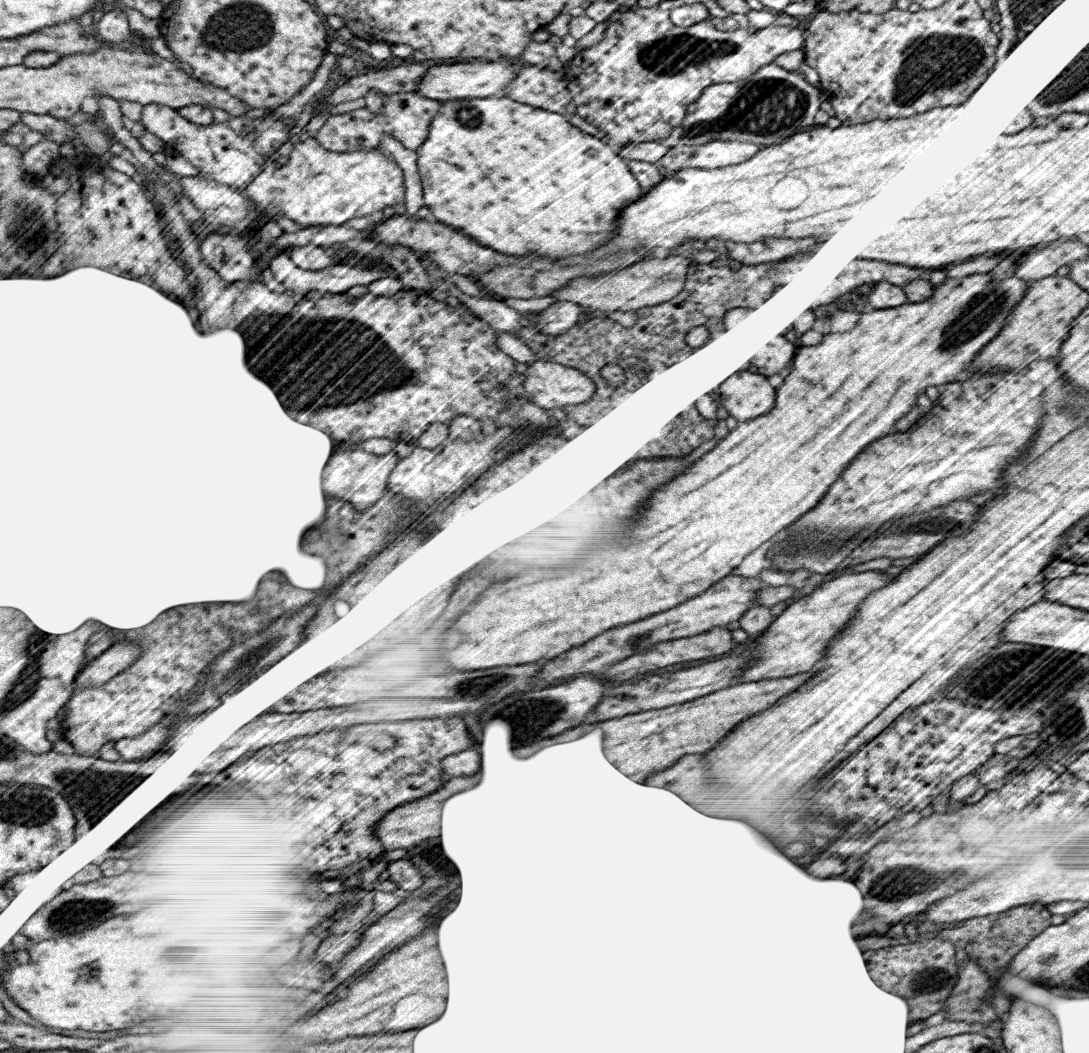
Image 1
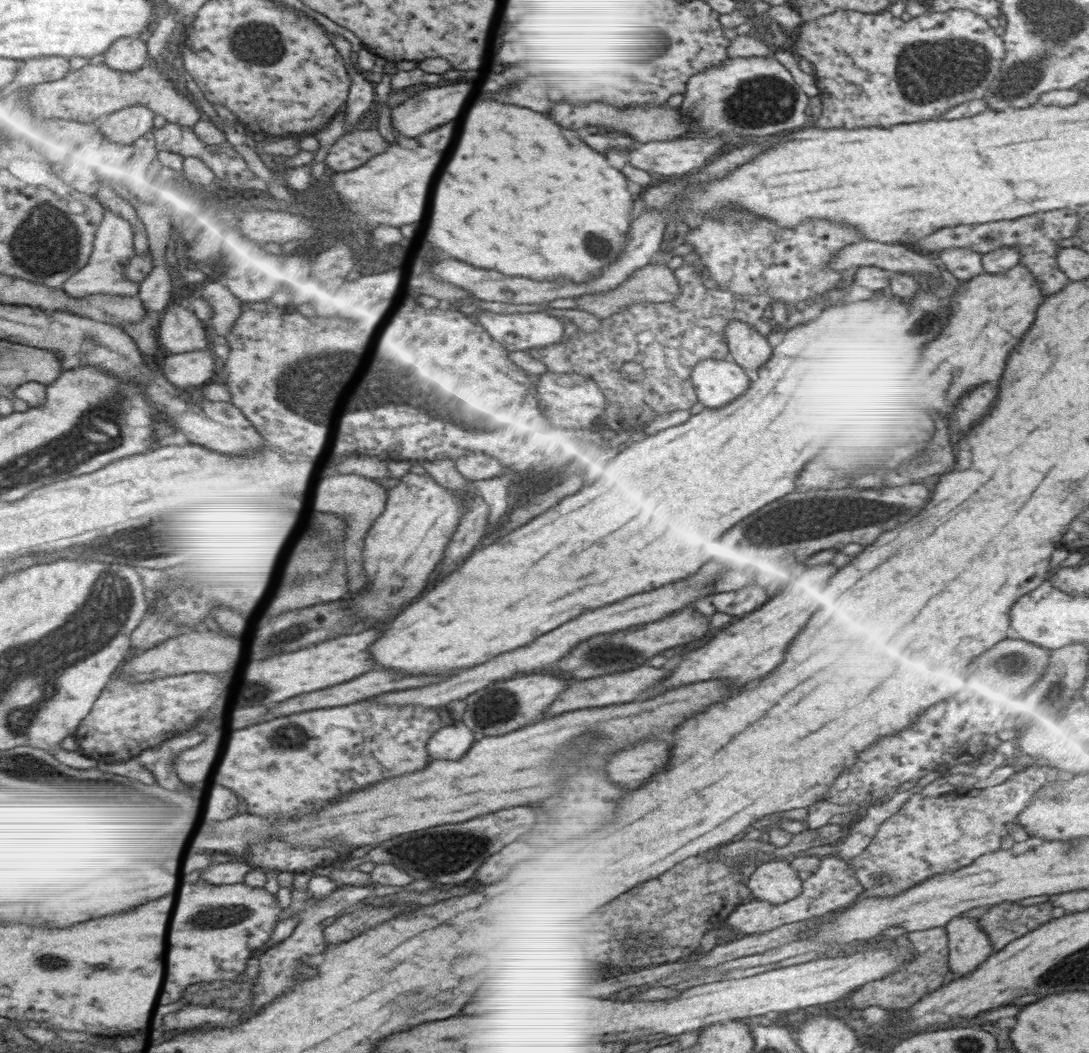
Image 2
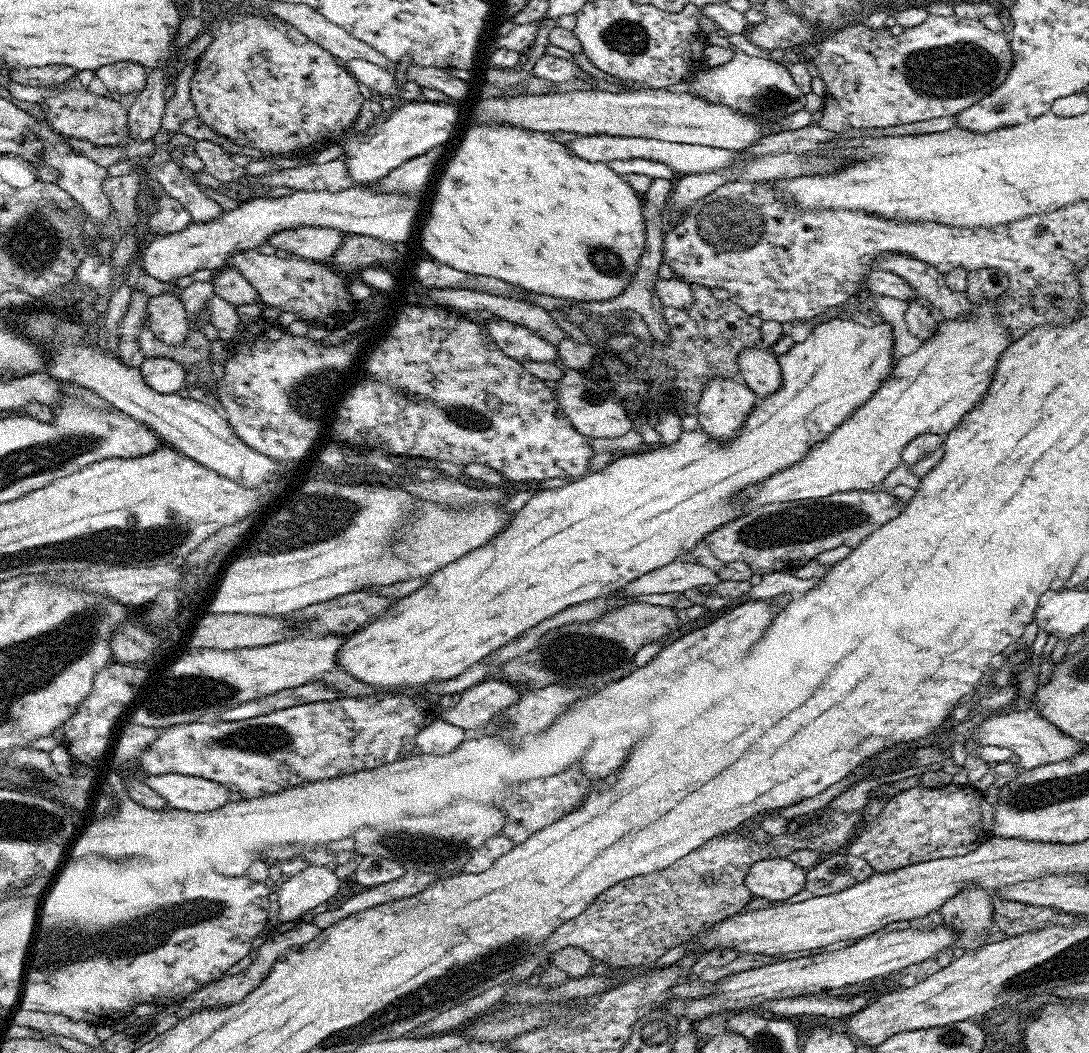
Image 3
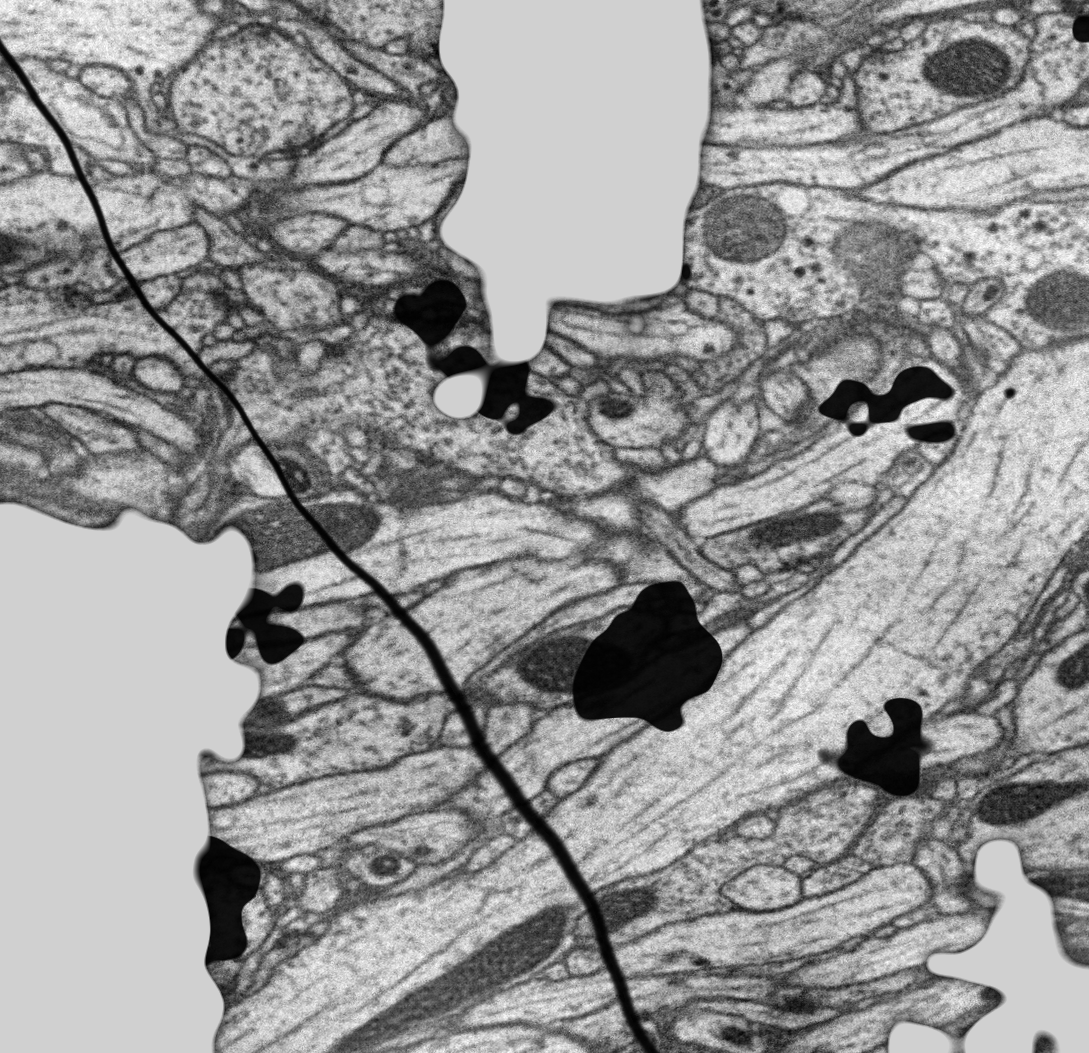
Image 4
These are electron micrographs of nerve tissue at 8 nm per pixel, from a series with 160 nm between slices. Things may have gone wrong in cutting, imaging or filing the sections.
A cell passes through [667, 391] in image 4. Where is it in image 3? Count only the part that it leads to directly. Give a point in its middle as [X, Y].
[592, 413]

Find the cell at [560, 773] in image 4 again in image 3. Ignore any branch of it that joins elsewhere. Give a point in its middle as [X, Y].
[606, 756]

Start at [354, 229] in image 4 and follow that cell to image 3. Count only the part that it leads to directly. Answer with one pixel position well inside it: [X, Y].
[360, 251]

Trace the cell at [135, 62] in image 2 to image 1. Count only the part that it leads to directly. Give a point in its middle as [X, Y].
[114, 29]

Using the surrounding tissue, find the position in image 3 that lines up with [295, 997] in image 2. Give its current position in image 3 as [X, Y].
[293, 987]

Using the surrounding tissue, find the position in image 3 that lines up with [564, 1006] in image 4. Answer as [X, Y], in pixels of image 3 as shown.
[554, 1011]

